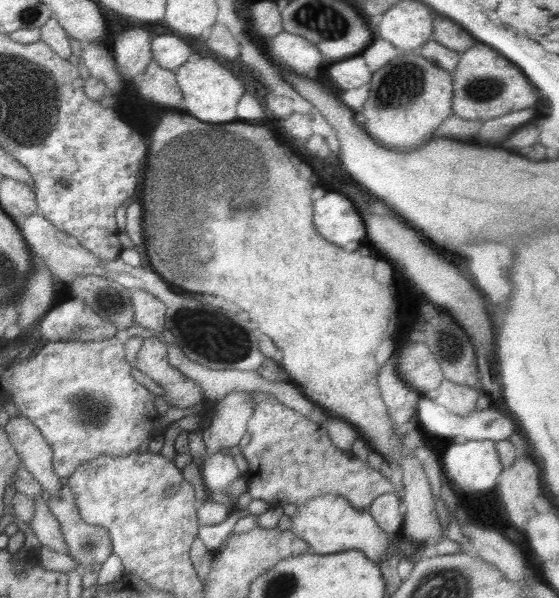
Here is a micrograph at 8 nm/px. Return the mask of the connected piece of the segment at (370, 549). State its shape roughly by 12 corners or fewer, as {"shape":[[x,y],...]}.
{"shape":[[345,497],[299,505],[289,531],[313,555],[361,551],[413,563],[427,543],[387,535]]}

